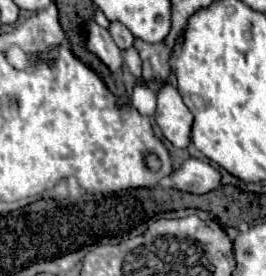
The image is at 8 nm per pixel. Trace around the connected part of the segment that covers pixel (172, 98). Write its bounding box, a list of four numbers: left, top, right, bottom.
[155,84,193,148]

